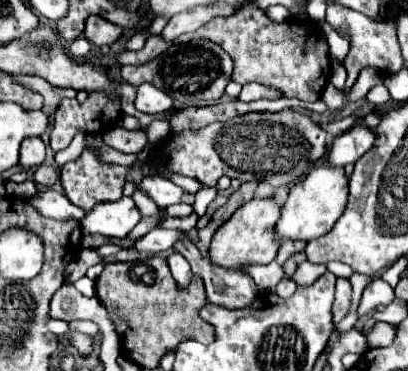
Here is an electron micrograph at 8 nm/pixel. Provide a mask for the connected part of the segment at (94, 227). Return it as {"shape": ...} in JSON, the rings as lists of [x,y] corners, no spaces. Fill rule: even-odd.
{"shape":[[[122,197],[118,201],[94,205],[80,221],[84,235],[104,235],[104,237],[126,237],[134,225],[140,221],[138,207],[132,197]]]}

